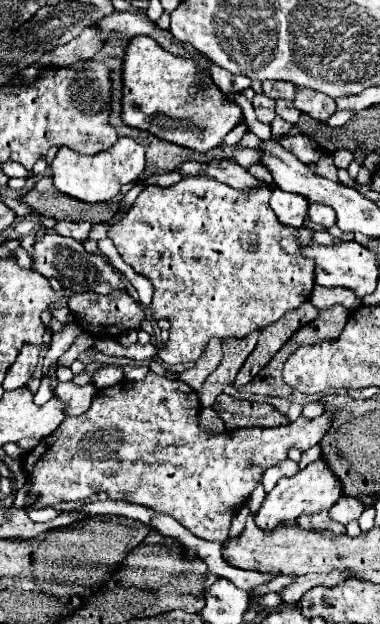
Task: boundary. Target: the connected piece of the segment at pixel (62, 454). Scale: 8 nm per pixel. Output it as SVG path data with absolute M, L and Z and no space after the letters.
M152 371L142 381L124 379L112 387L100 389L86 413L78 417L66 417L56 433L40 441L40 445L26 455L24 469L28 473L30 493L40 495L36 505L50 507L56 503L80 501L104 491L114 501L136 503L172 515L200 539L224 543L228 539L232 517L242 505L246 505L264 471L284 461L292 447L304 453L318 445L332 427L334 419L334 413L324 413L316 419L298 417L286 427L242 427L226 431L226 435L214 435L198 427L198 411L200 401L190 385L180 379L170 381Z

